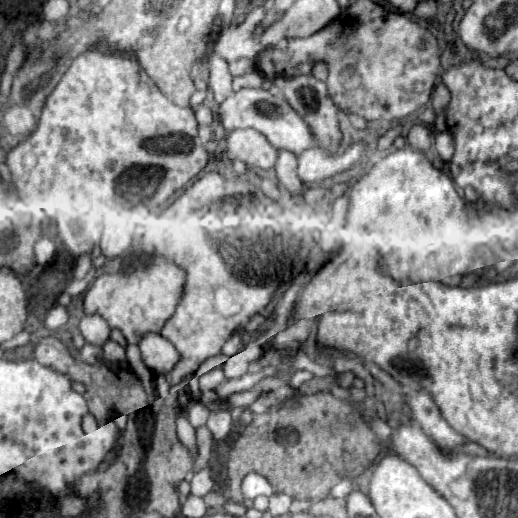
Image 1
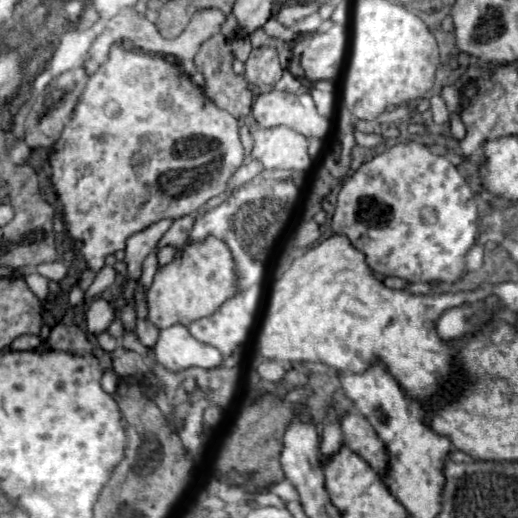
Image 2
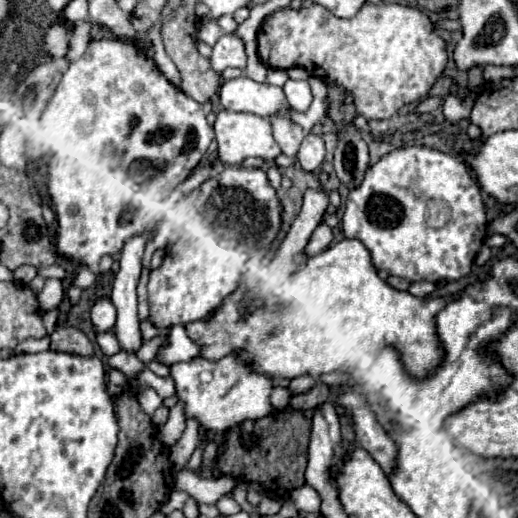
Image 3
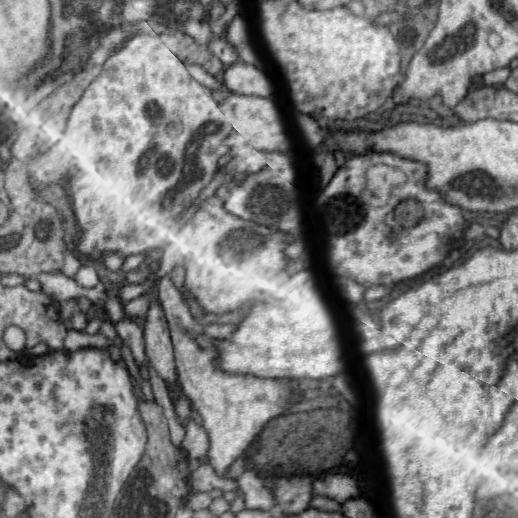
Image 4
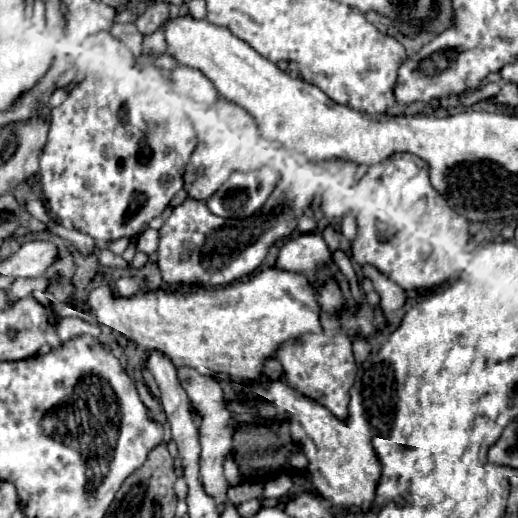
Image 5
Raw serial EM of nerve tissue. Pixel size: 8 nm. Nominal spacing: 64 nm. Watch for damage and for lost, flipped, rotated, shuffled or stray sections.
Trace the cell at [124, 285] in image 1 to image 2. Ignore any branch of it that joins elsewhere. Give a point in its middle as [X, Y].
[189, 288]

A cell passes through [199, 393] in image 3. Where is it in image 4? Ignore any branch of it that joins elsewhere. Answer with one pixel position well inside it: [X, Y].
[237, 406]

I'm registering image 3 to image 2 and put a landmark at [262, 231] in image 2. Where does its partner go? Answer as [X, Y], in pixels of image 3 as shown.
[230, 218]

